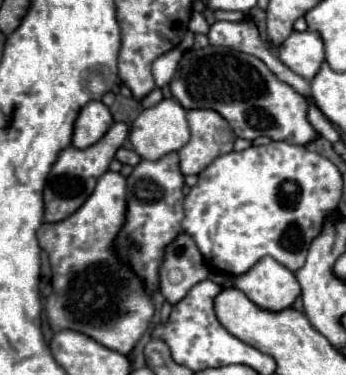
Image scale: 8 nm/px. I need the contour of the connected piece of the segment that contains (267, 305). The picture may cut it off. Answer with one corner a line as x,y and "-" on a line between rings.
263,257
249,271
231,279
233,285
241,289
253,303
269,311
291,307
301,293
295,273
271,257

